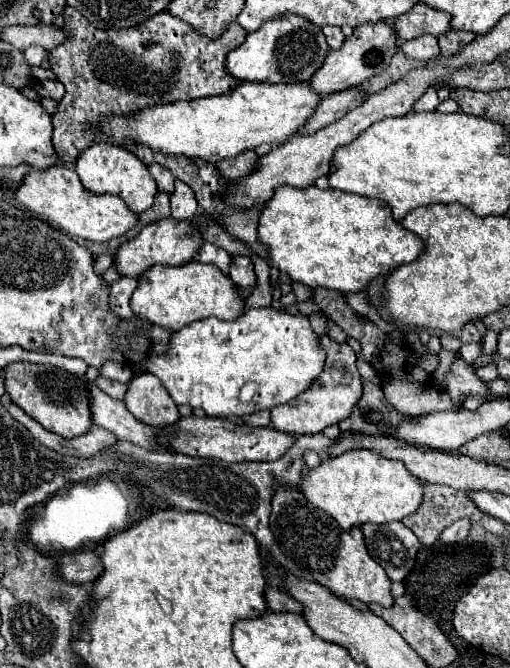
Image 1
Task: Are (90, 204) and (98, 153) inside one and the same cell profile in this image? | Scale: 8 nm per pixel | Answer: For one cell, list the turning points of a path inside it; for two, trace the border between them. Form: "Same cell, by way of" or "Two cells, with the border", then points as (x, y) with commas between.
Two cells, with the border (74, 166), (82, 185), (90, 193), (94, 195), (117, 195), (126, 203), (128, 209), (137, 216)

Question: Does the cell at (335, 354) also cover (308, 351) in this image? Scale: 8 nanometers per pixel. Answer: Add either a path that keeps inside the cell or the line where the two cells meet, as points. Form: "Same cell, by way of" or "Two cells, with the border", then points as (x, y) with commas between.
Two cells, with the border (288, 402), (300, 393), (305, 392), (312, 384), (312, 381), (315, 381), (320, 376), (324, 368), (326, 354), (320, 347), (319, 336)

